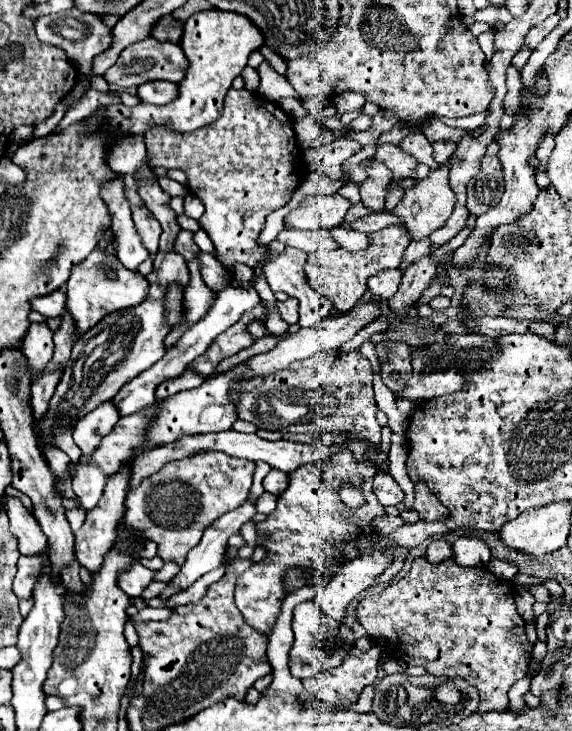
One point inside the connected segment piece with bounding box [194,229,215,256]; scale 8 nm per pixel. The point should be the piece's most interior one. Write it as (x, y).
(203, 242)

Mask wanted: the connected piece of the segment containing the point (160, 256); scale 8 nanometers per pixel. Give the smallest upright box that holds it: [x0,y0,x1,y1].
[40,176,190,462]

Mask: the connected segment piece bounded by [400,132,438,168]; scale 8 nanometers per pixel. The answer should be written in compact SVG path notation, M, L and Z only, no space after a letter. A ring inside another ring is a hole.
M412 132L408 134L402 142L400 142L400 148L404 152L408 152L410 156L416 156L418 162L426 164L426 166L436 166L438 168L438 162L434 162L434 156L432 156L432 144L426 140L426 136L422 132Z

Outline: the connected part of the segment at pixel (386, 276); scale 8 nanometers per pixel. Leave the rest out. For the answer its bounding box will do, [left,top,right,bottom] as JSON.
[368,268,402,300]

